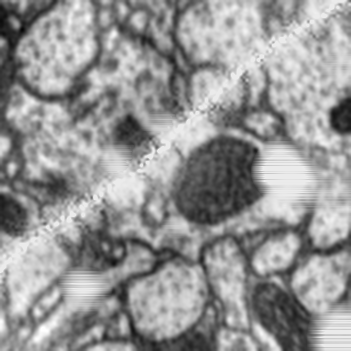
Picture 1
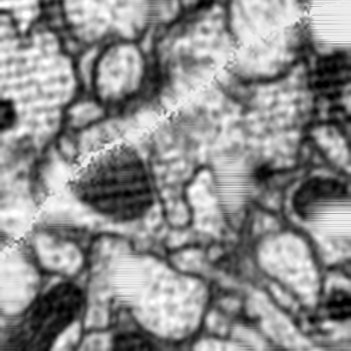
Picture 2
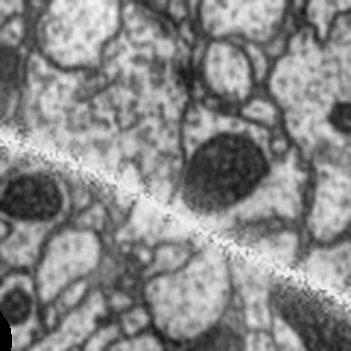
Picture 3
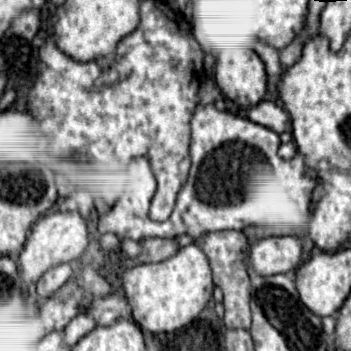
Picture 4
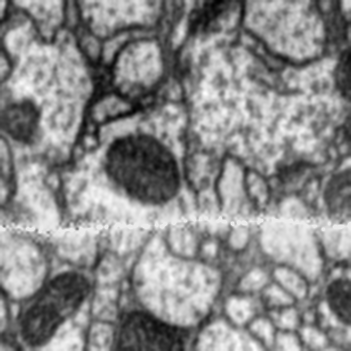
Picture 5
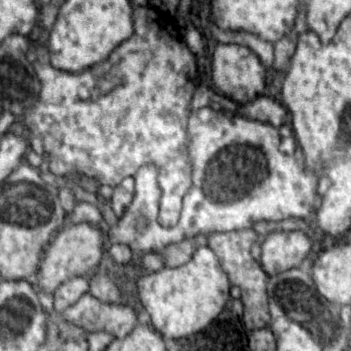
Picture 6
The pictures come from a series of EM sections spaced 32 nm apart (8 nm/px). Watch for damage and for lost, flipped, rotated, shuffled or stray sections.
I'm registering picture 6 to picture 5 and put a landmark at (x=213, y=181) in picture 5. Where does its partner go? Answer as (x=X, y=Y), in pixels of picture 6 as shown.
(x=165, y=188)

